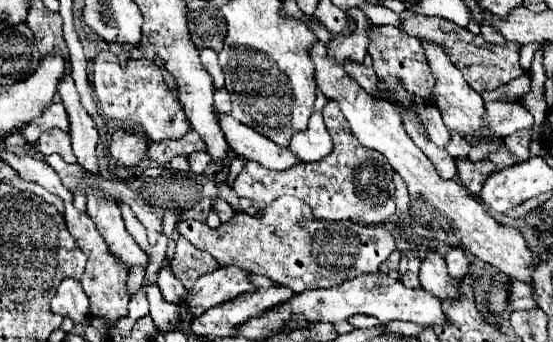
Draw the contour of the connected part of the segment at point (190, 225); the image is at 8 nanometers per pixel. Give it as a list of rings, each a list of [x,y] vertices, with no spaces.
[[[282,196],[262,210],[262,216],[238,212],[216,230],[204,222],[178,222],[180,234],[196,248],[206,250],[222,268],[236,266],[246,272],[262,274],[278,284],[290,284],[294,292],[310,288],[338,286],[348,278],[378,272],[380,264],[396,250],[396,238],[384,226],[360,226],[354,222],[324,222],[310,216],[310,208],[294,196]]]

